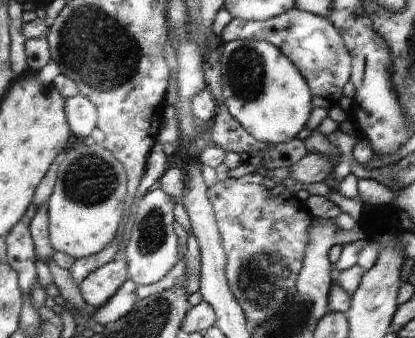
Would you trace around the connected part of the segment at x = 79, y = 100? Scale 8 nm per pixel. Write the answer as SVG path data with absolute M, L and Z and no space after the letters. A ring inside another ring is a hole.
M80 93L65 100L65 114L73 134L82 138L90 135L97 127L96 107Z

